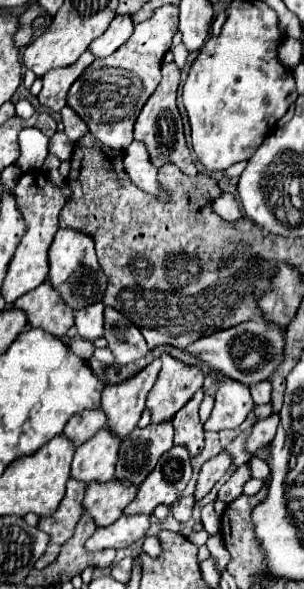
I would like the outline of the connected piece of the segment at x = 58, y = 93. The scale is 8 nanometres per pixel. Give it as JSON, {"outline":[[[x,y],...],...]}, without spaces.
{"outline":[[[84,51],[80,55],[80,61],[76,61],[76,65],[68,65],[68,67],[60,67],[60,69],[52,69],[50,73],[44,75],[44,87],[38,95],[40,103],[50,107],[52,111],[60,111],[66,105],[66,95],[72,87],[72,83],[80,77],[80,73],[94,61],[94,53],[92,51]]]}

